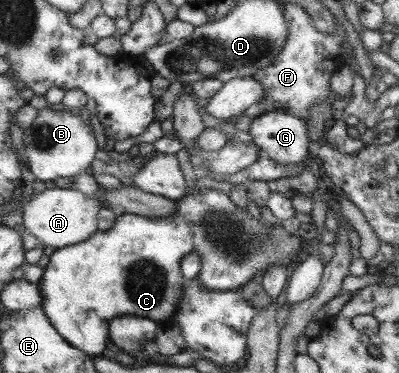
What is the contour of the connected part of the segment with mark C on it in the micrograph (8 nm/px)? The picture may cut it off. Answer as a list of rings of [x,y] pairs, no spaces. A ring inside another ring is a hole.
[[[201,188],[195,191],[195,193],[183,195],[181,199],[175,201],[175,213],[169,215],[169,217],[149,218],[133,213],[116,215],[115,223],[113,223],[109,229],[104,231],[96,230],[83,242],[55,249],[51,256],[49,256],[49,262],[47,262],[44,273],[36,283],[39,294],[41,294],[40,309],[47,319],[49,319],[49,323],[51,323],[53,329],[59,333],[59,336],[63,337],[63,340],[67,341],[73,348],[80,350],[90,357],[97,354],[101,355],[104,349],[103,339],[106,337],[108,337],[121,351],[131,353],[133,350],[141,350],[147,343],[150,344],[153,342],[160,325],[168,324],[171,317],[173,317],[173,313],[177,310],[177,303],[181,301],[181,295],[183,295],[184,279],[180,272],[180,259],[183,258],[185,254],[193,252],[193,254],[196,254],[199,258],[200,269],[196,277],[197,281],[199,281],[199,285],[205,287],[205,289],[215,291],[238,290],[247,280],[251,280],[255,272],[267,270],[270,266],[285,268],[287,264],[293,262],[297,257],[297,250],[301,248],[302,242],[302,239],[296,233],[287,229],[287,224],[280,223],[279,225],[273,225],[273,223],[263,221],[262,218],[258,220],[253,219],[246,210],[243,211],[243,209],[239,209],[239,207],[235,206],[235,203],[231,202],[231,199],[223,192],[215,189]]]

